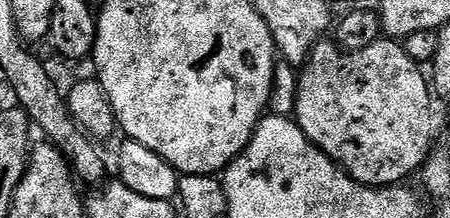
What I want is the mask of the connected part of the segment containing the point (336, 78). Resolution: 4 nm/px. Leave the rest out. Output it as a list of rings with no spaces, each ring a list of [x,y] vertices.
[[[380,38],[376,43],[366,46],[360,52],[345,54],[345,51],[335,43],[329,42],[317,43],[310,53],[310,59],[306,60],[303,67],[299,69],[298,79],[300,82],[300,89],[296,91],[296,111],[294,119],[309,138],[312,143],[335,160],[336,163],[342,165],[345,172],[357,180],[360,184],[371,184],[373,186],[396,186],[406,179],[412,172],[416,173],[424,166],[429,157],[429,150],[434,138],[434,116],[432,114],[432,100],[430,95],[430,84],[422,73],[421,65],[415,64],[407,54],[404,53],[403,47],[395,39]]]

